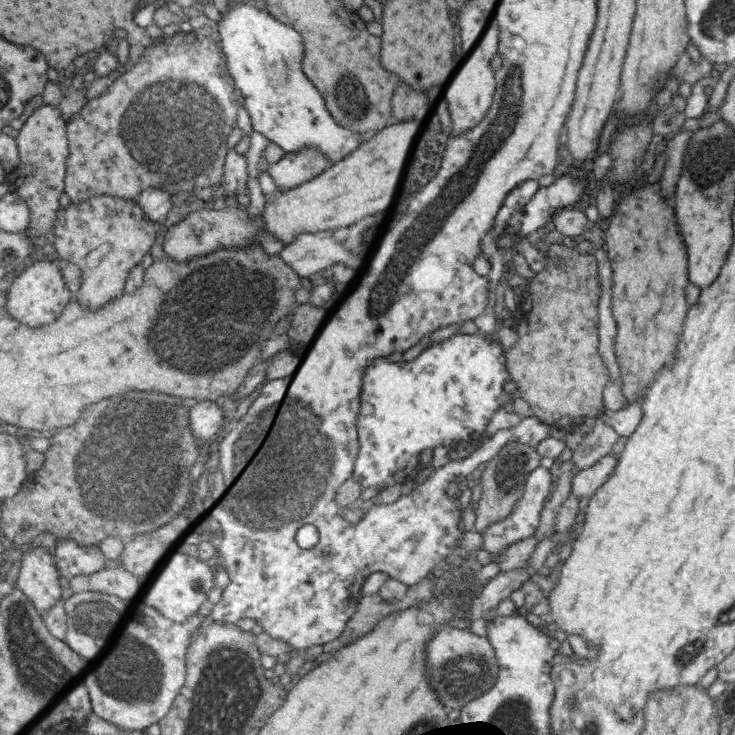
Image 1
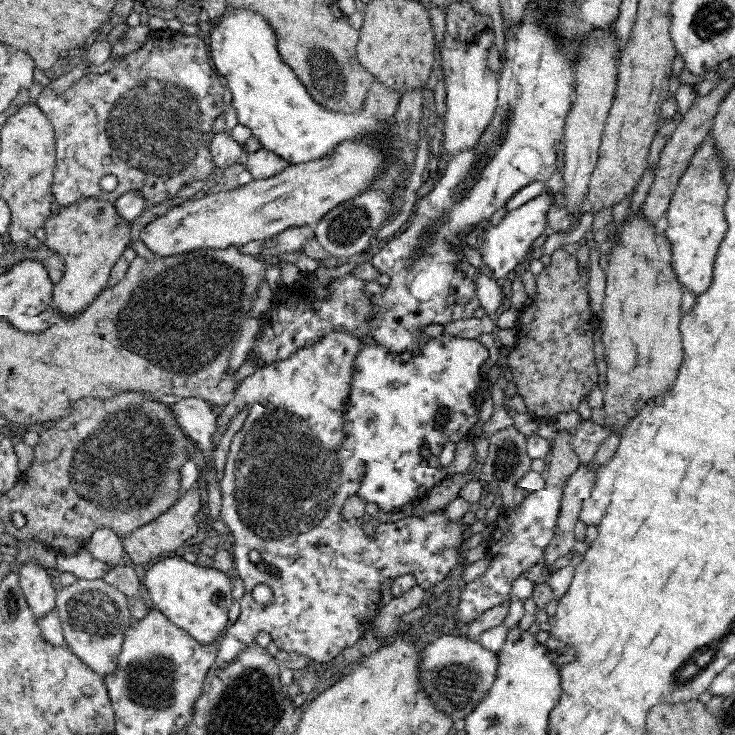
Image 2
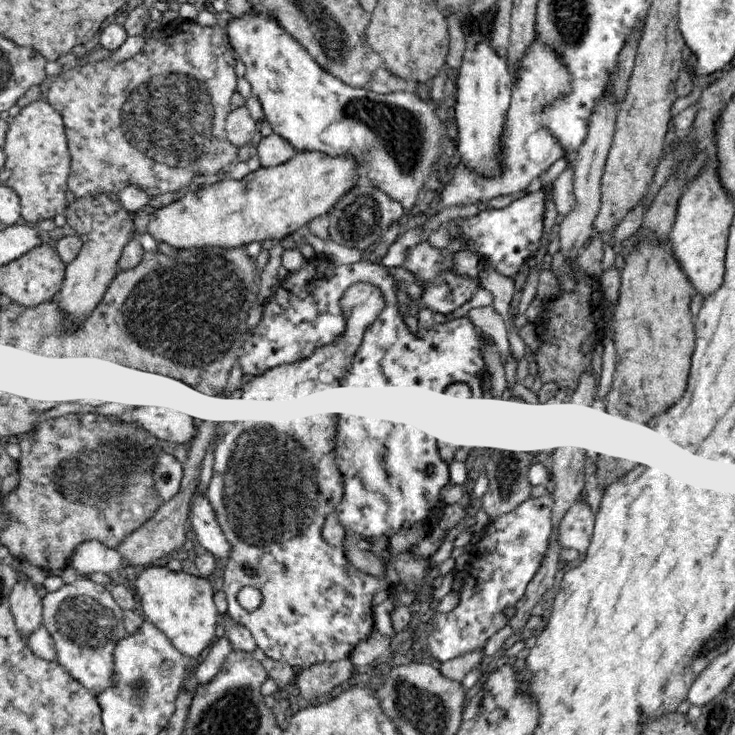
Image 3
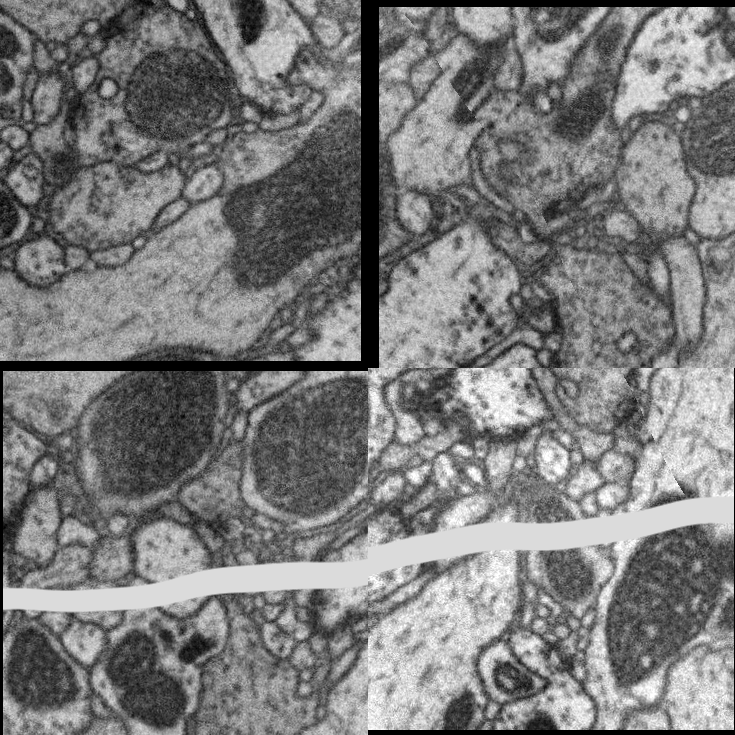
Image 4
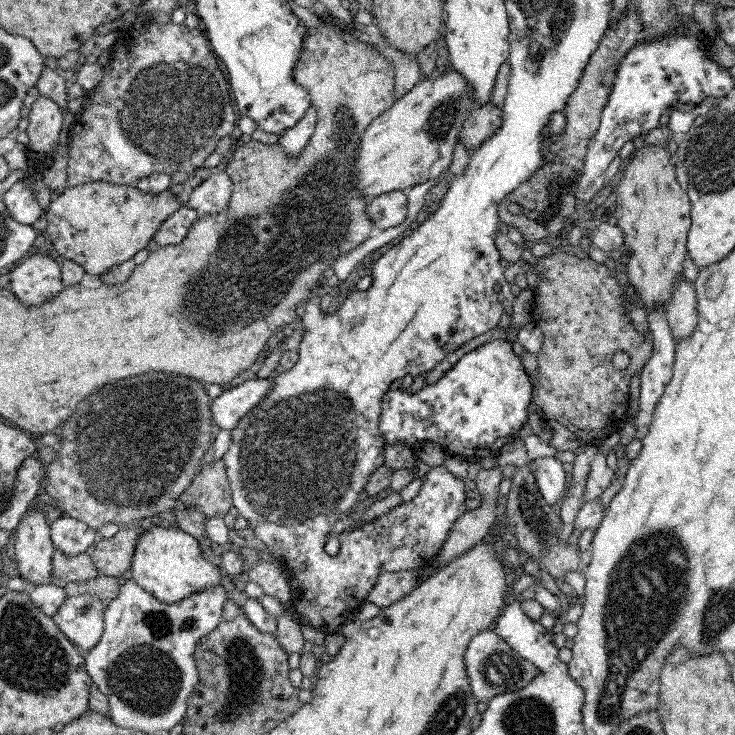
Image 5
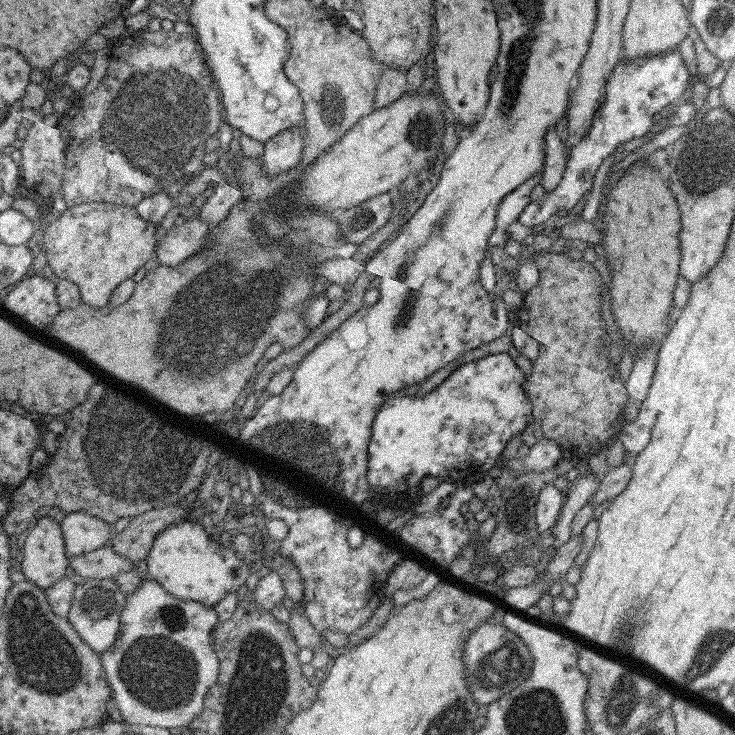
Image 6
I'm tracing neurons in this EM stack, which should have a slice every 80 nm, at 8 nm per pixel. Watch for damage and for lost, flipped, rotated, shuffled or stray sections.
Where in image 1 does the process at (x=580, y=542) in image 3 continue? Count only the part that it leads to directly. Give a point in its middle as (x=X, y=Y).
(x=584, y=483)

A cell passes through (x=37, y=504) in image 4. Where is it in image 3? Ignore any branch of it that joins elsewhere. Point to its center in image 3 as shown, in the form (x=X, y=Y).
(x=25, y=604)

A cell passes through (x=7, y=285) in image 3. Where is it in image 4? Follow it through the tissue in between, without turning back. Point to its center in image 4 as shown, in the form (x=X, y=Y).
(x=41, y=260)

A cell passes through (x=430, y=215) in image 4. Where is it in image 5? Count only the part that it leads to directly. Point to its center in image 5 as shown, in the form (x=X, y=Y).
(x=389, y=210)

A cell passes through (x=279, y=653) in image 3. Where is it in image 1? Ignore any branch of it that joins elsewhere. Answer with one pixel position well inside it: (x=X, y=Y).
(x=276, y=461)

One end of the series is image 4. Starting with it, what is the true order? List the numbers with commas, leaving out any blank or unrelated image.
4, 5, 6, 1, 2, 3

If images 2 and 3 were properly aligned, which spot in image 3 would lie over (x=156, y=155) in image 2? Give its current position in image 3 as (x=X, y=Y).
(x=168, y=141)

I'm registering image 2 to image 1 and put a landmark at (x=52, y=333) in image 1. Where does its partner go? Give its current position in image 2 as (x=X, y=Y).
(x=54, y=331)

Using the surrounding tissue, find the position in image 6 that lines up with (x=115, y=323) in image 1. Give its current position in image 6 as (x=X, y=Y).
(x=105, y=339)

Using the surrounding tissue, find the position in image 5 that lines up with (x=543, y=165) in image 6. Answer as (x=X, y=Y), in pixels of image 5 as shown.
(x=554, y=164)

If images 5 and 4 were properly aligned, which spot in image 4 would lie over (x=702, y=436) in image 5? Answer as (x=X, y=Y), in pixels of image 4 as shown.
(x=693, y=408)

